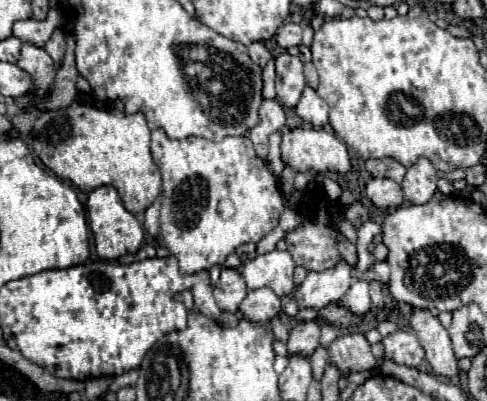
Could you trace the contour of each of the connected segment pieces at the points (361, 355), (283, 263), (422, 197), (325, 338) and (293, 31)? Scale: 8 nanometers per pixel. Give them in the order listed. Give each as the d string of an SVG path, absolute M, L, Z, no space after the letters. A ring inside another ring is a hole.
M361 333L337 337L329 347L329 363L335 365L343 375L369 371L379 365L371 353L369 341Z
M271 251L265 255L257 255L249 263L241 267L241 275L249 289L273 287L275 295L291 295L295 289L293 283L293 257L287 251Z
M417 159L409 167L409 171L401 183L405 199L415 203L415 205L427 203L431 199L431 195L437 191L437 179L439 179L439 173L431 165L431 161Z
M321 323L321 331L323 331L323 333L321 333L321 341L319 341L319 343L321 343L321 347L327 349L329 343L339 335L339 329L333 327L333 325L329 325L329 323Z
M285 23L285 25L279 27L275 43L279 47L283 47L283 49L293 47L293 45L301 45L301 33L303 33L301 25L297 25L297 23Z

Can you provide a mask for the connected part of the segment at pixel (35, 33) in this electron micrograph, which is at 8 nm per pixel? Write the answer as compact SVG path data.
M51 9L45 21L37 21L37 19L17 21L13 25L13 35L17 39L21 39L23 43L31 43L35 47L45 47L45 43L51 37L53 29L59 27L59 25L61 25L61 15Z

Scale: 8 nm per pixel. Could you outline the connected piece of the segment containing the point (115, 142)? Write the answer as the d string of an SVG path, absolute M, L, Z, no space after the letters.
M75 103L59 111L43 111L33 125L33 149L37 157L55 175L59 175L61 179L69 179L81 191L93 191L95 187L101 187L101 185L115 187L121 195L125 209L133 215L143 213L161 193L161 173L151 159L149 139L151 139L151 131L147 127L143 113L125 115L117 110L95 109L81 103Z

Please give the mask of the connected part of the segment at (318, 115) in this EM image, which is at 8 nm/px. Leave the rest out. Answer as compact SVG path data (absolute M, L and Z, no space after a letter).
M305 87L303 97L299 99L295 111L297 111L297 115L305 123L311 123L315 127L325 125L327 119L329 119L329 107L327 107L327 103L311 87Z

